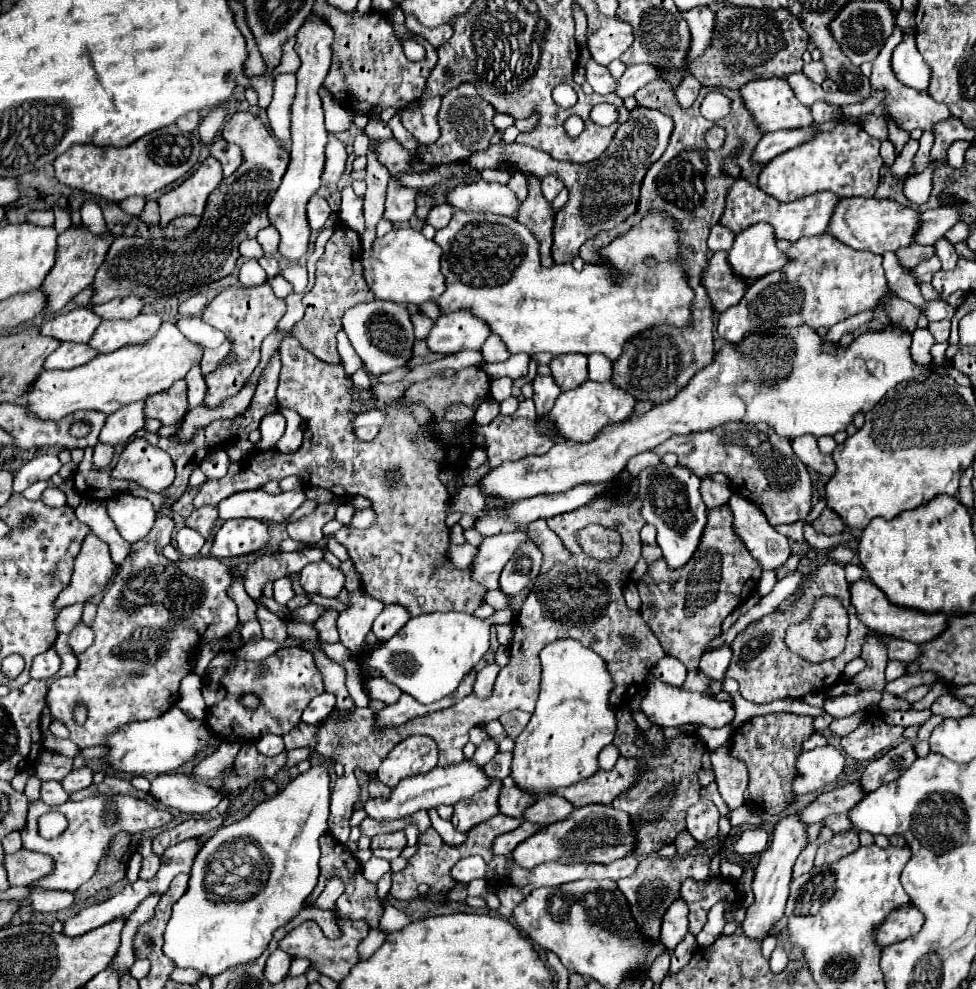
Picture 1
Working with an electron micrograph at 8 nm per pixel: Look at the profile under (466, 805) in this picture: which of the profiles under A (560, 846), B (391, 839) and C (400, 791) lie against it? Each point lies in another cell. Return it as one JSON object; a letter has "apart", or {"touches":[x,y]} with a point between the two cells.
{"A":"apart","B":"apart","C":{"touches":[474,794]}}

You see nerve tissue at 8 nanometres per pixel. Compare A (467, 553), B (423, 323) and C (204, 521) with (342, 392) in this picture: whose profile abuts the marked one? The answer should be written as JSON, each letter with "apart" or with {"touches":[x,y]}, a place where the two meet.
{"A":{"touches":[450,562]},"B":"apart","C":{"touches":[205,505]}}

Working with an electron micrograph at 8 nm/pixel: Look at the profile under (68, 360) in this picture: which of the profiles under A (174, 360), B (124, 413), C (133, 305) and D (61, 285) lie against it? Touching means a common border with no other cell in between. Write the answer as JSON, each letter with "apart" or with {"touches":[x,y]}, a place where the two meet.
{"A":{"touches":[72,368]},"B":"apart","C":"apart","D":"apart"}

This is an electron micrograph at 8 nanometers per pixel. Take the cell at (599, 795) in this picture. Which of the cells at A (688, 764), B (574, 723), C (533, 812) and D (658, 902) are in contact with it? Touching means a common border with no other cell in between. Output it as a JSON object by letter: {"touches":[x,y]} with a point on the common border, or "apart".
{"A":{"touches":[626,790]},"B":{"touches":[576,782]},"C":{"touches":[565,799]},"D":"apart"}

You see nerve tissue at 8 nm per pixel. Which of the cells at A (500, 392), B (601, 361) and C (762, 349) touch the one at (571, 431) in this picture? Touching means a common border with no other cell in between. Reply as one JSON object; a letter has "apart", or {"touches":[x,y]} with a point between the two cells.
{"A":"apart","B":{"touches":[599,381]},"C":{"touches":[597,432]}}

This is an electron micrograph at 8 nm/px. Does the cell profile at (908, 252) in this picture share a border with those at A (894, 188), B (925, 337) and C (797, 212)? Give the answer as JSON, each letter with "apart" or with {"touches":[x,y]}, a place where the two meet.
{"A":"apart","B":"apart","C":"apart"}

